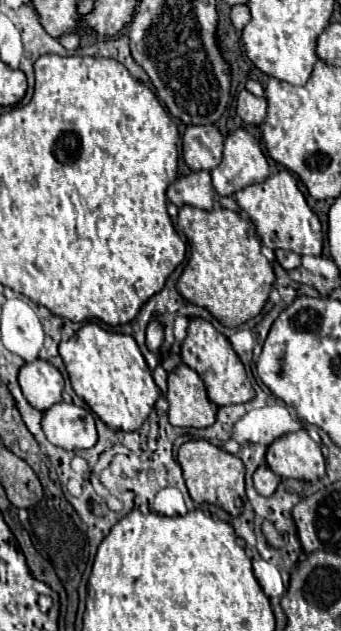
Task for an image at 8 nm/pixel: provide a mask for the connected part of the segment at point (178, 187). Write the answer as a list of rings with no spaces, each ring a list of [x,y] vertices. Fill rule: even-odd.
[[[209,171],[189,173],[189,175],[177,179],[175,183],[169,185],[167,197],[177,207],[191,205],[191,207],[199,207],[199,209],[209,211],[215,203],[215,189],[211,185]]]

